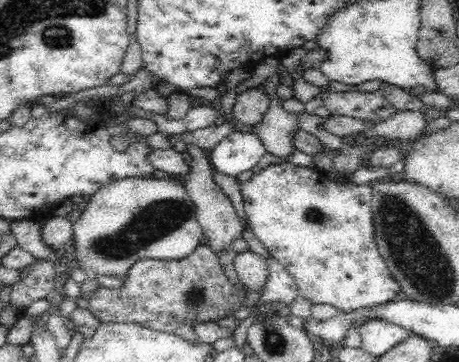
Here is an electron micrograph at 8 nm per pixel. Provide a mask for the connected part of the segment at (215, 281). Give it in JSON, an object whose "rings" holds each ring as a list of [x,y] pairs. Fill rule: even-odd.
{"rings":[[[206,241],[193,254],[179,260],[137,260],[119,288],[99,286],[85,296],[85,307],[100,323],[132,322],[152,330],[173,332],[186,342],[200,345],[204,342],[196,333],[195,324],[232,318],[242,306],[246,306],[244,290],[228,279],[220,256]]]}

